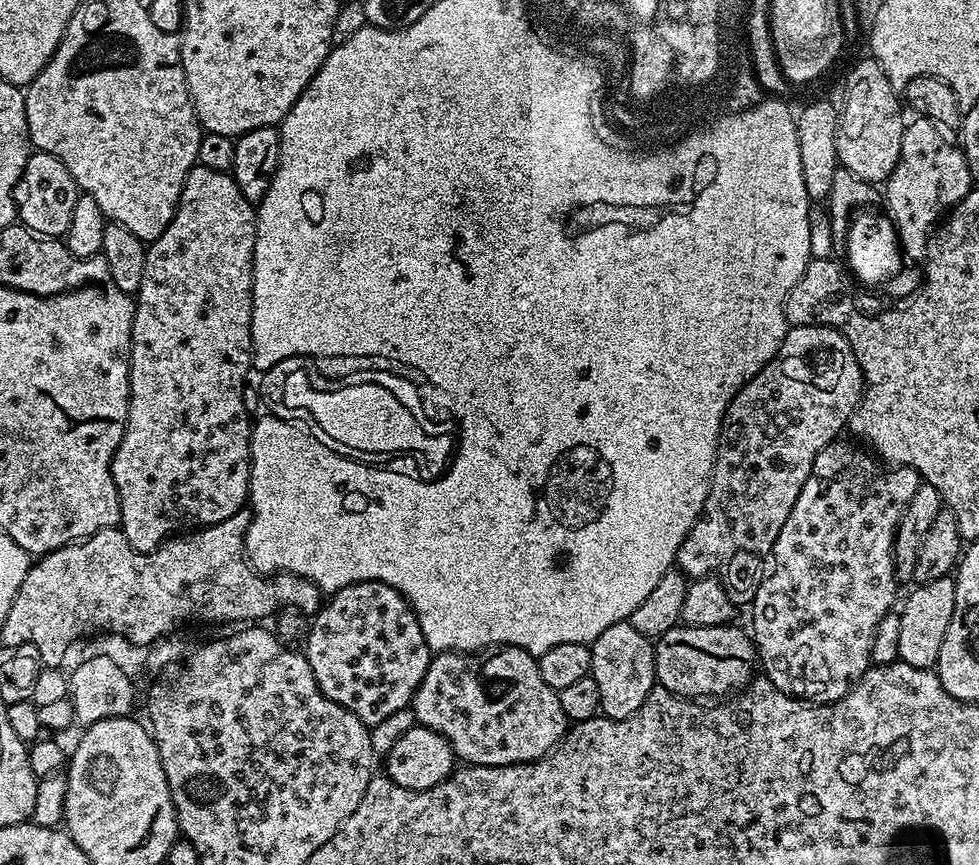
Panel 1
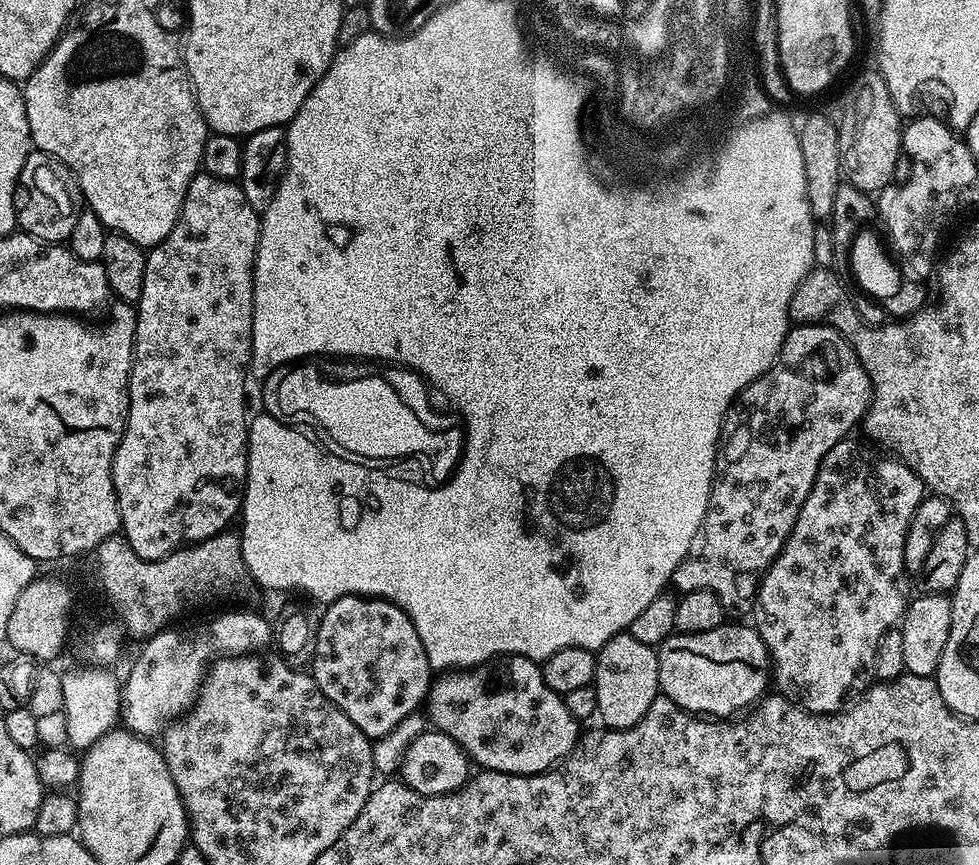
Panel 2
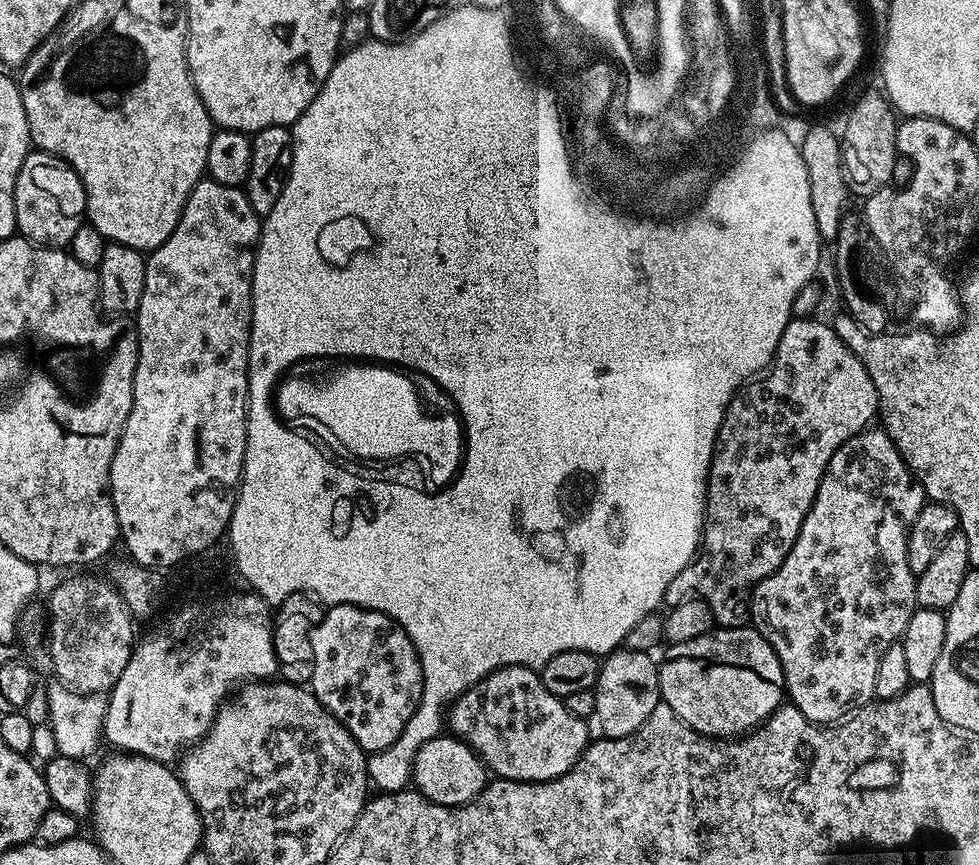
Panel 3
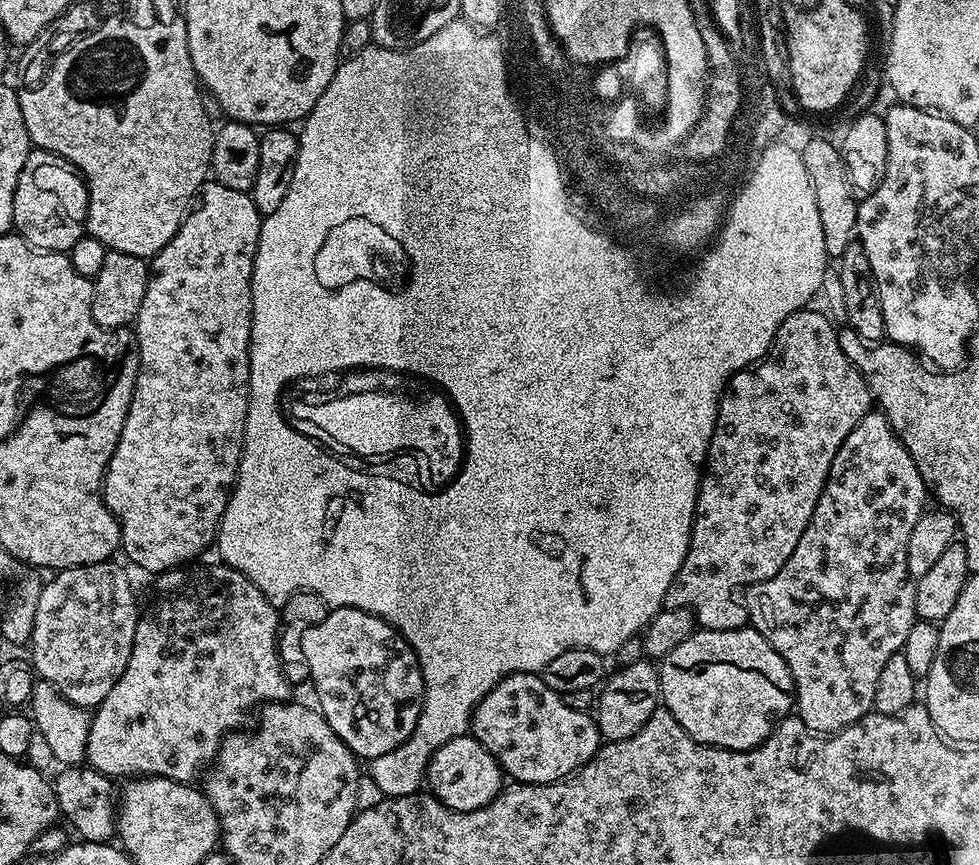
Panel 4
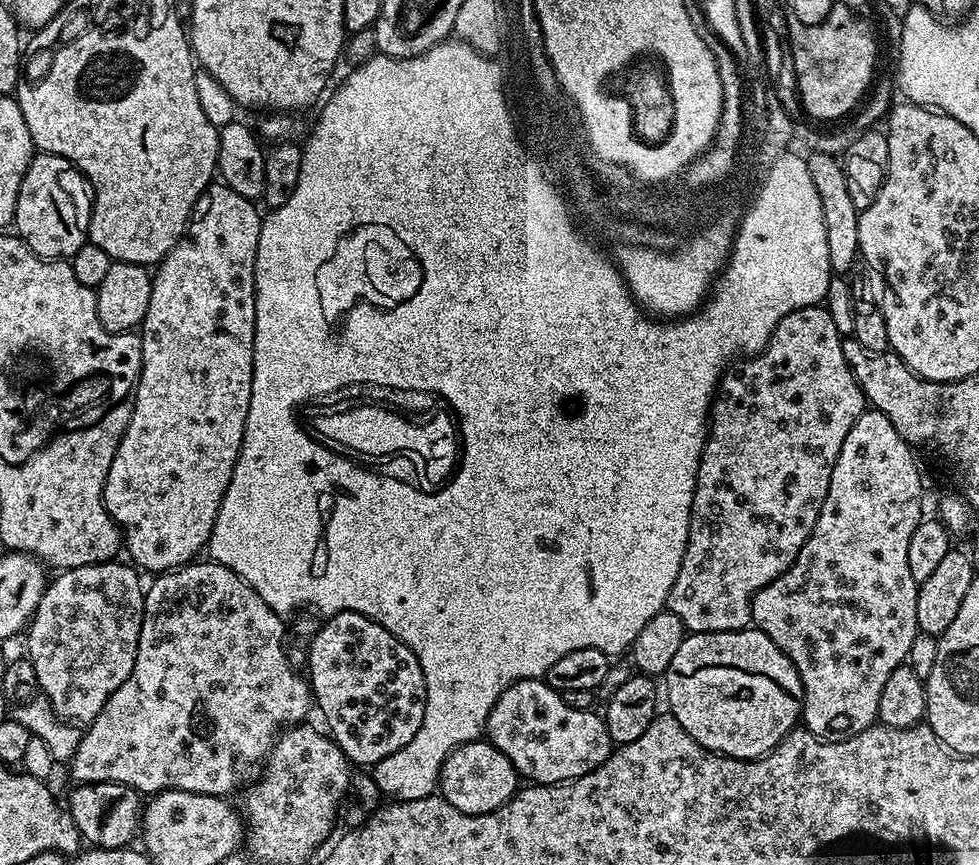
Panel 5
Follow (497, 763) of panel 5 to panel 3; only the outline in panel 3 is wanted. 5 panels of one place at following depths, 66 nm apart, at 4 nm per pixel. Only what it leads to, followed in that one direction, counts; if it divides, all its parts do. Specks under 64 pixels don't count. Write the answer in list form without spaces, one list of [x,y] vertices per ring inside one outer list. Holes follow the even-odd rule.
[[[441,734],[426,742],[418,750],[418,758],[414,758],[411,783],[415,791],[420,792],[428,800],[439,804],[445,804],[451,808],[459,808],[462,804],[468,804],[484,791],[484,785],[489,783],[490,772],[483,760],[476,755],[475,750],[463,740],[452,734]]]

